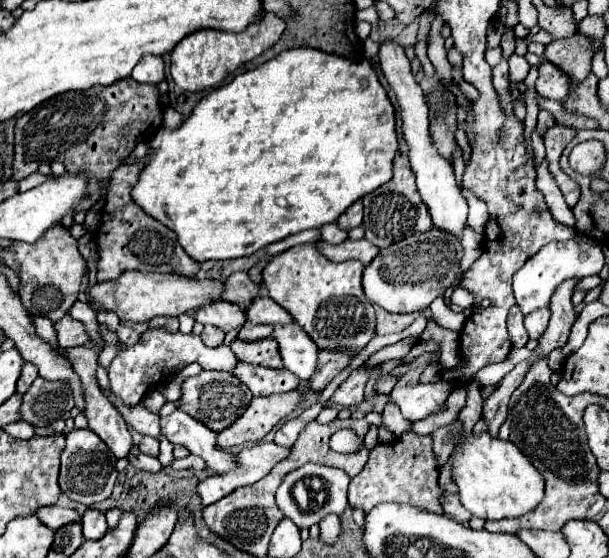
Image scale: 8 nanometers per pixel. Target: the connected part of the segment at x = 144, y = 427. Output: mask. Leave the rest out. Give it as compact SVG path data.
M107 394L107 398L111 398L113 406L123 414L125 422L129 426L133 426L137 432L141 434L149 434L149 436L155 436L159 438L161 436L161 428L159 428L159 420L155 418L155 414L151 414L147 408L143 408L141 404L133 406L133 408L127 408L119 398L113 398Z

